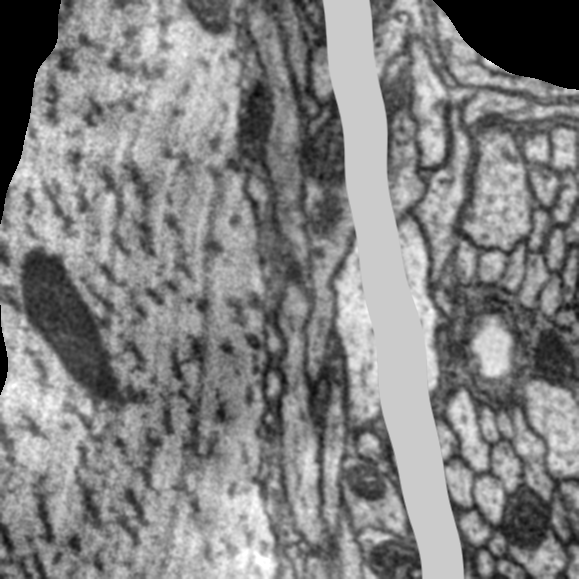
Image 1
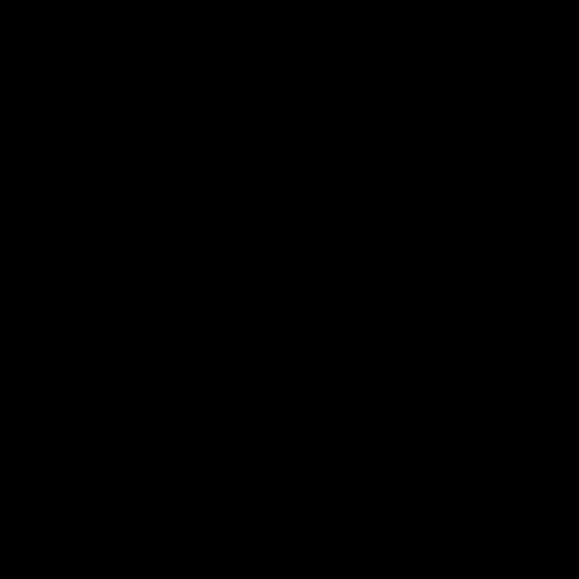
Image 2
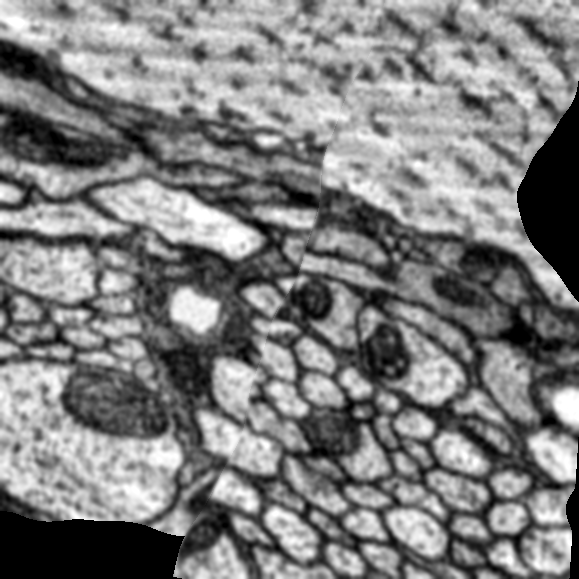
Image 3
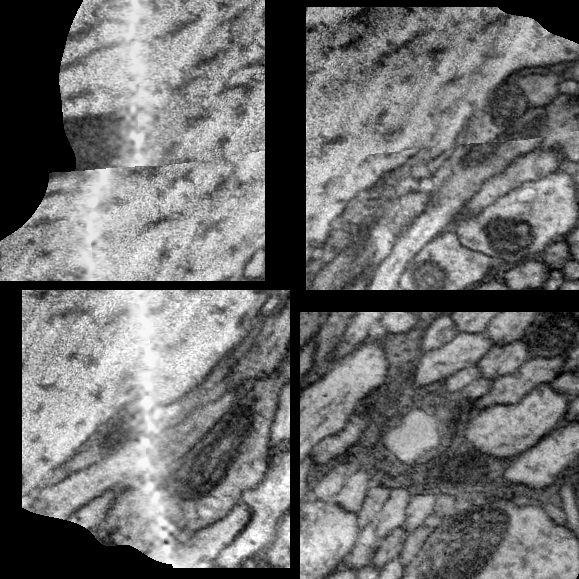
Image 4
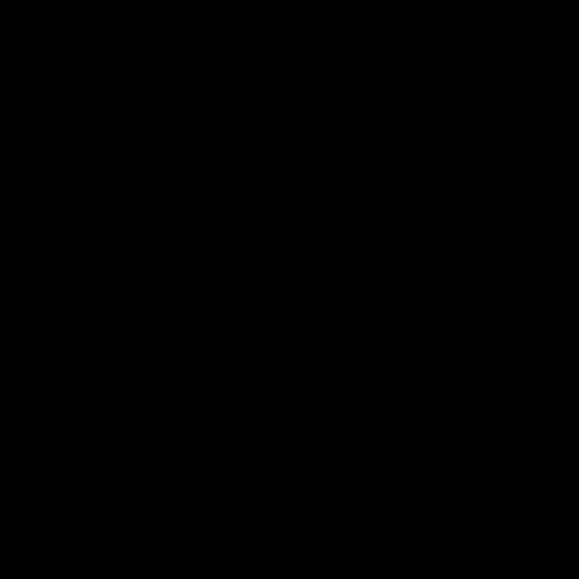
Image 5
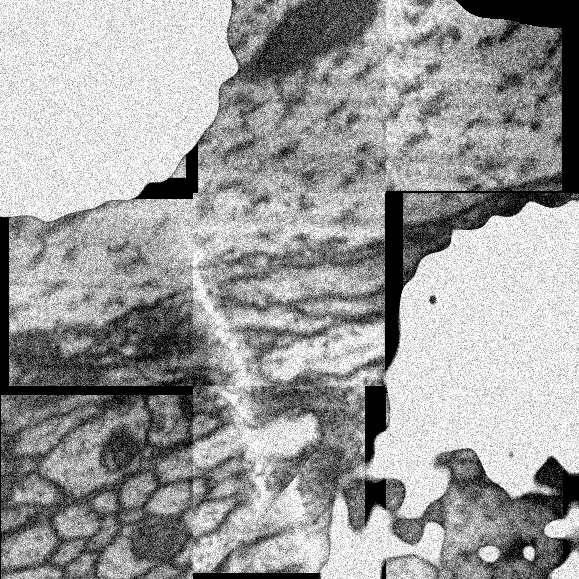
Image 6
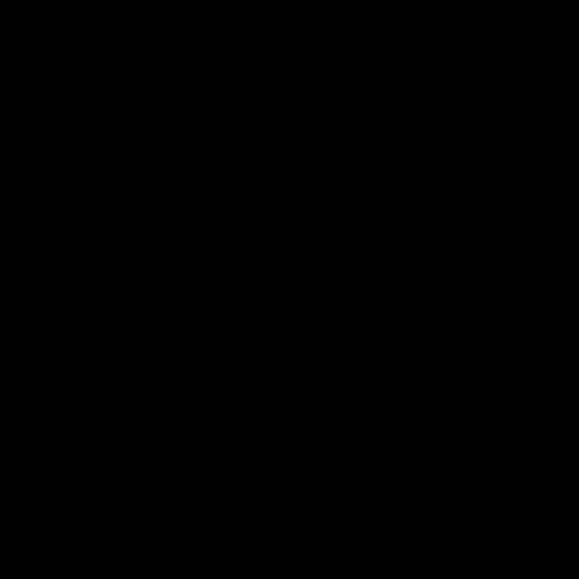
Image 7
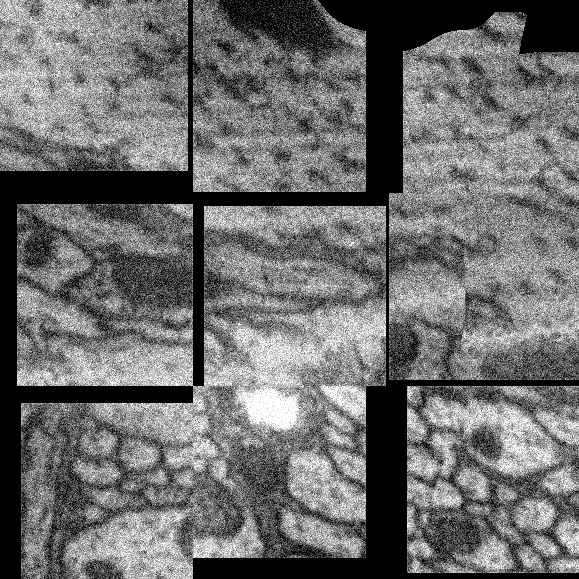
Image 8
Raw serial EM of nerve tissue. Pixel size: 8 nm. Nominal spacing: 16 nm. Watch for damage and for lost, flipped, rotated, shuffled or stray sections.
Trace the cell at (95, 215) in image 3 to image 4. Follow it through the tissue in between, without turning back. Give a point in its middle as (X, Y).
(283, 488)

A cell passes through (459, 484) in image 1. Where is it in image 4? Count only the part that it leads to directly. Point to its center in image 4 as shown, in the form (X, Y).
(474, 317)

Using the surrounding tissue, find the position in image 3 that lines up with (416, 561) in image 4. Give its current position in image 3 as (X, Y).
(84, 369)

